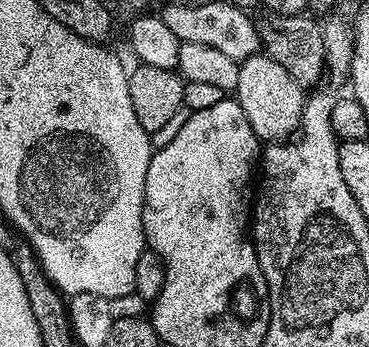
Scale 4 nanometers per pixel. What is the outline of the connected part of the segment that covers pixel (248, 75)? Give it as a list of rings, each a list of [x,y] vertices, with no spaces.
[[[259,52],[245,58],[238,64],[240,80],[236,91],[236,100],[240,108],[244,108],[244,116],[248,116],[248,124],[252,124],[252,132],[263,143],[273,144],[285,142],[294,137],[302,125],[302,109],[307,99],[304,88],[281,64],[276,64],[265,54]]]

